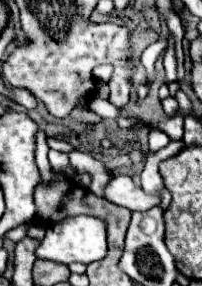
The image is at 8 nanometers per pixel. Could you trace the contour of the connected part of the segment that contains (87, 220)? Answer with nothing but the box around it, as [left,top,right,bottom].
[36,216,106,266]

